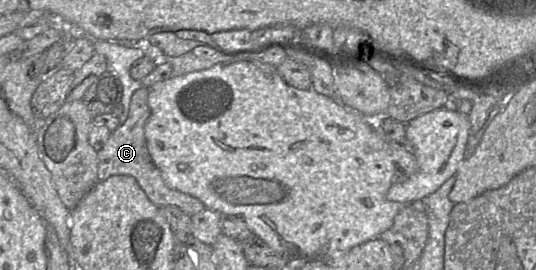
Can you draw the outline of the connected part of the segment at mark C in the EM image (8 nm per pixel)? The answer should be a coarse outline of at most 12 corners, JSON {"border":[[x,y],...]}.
{"border":[[147,87],[131,98],[126,121],[97,152],[98,180],[135,178],[158,207],[188,216],[205,209],[169,188],[148,151]]}

